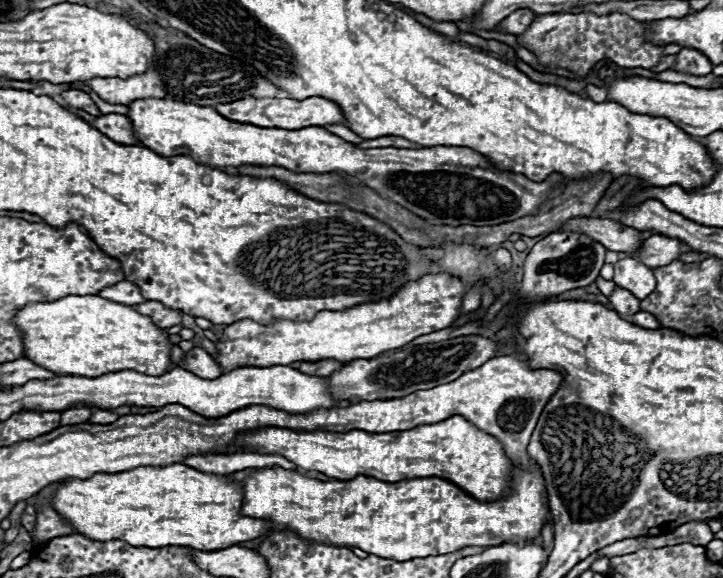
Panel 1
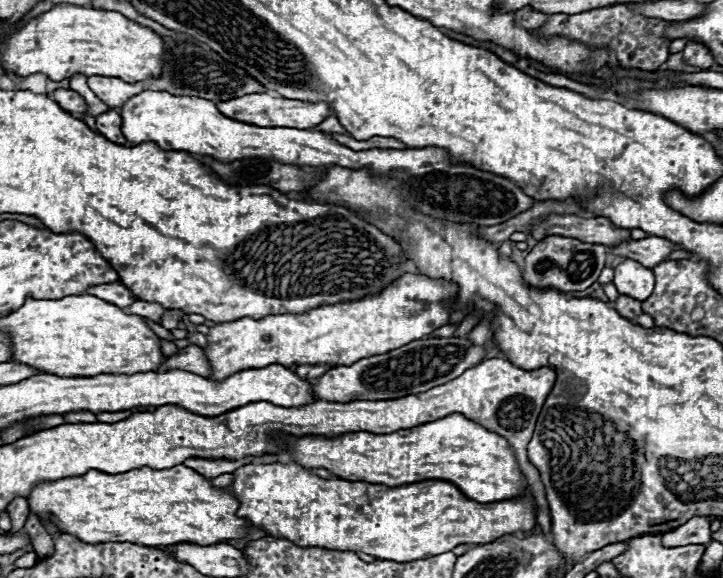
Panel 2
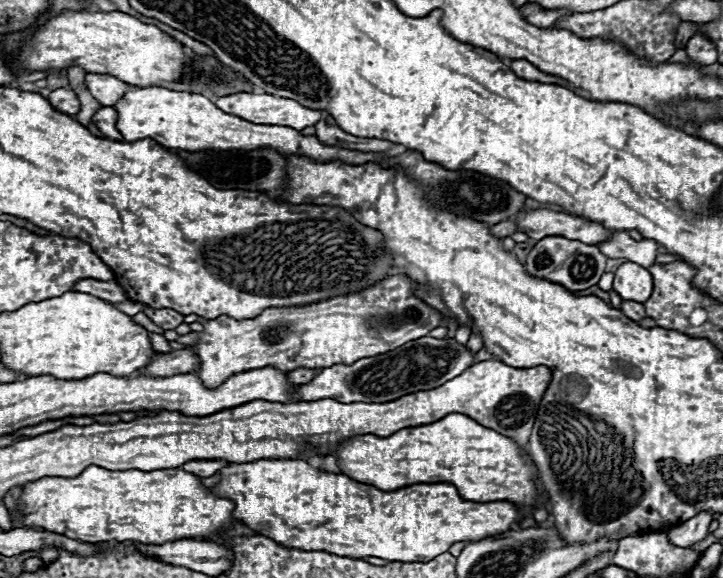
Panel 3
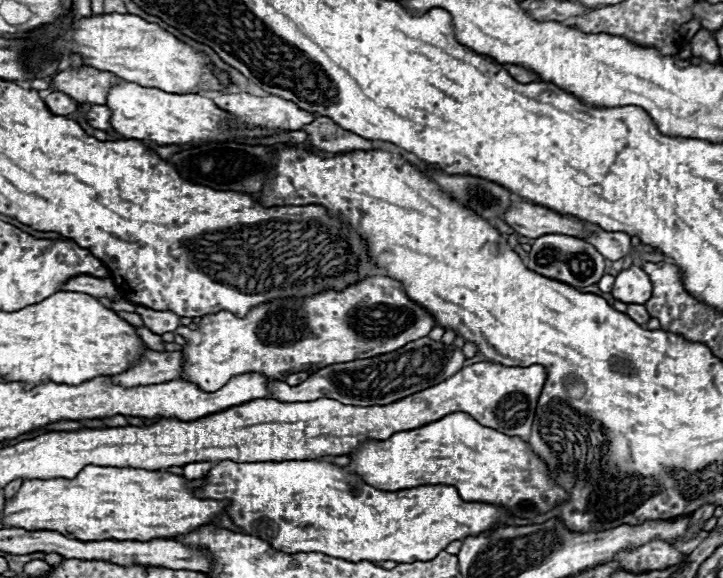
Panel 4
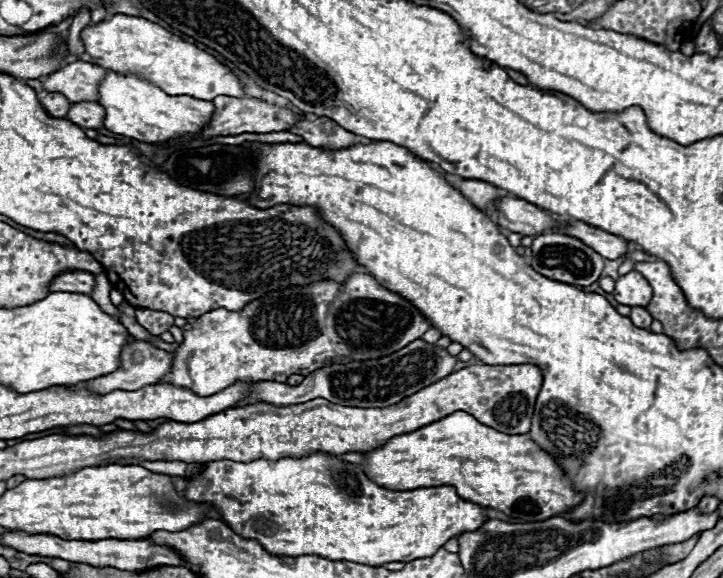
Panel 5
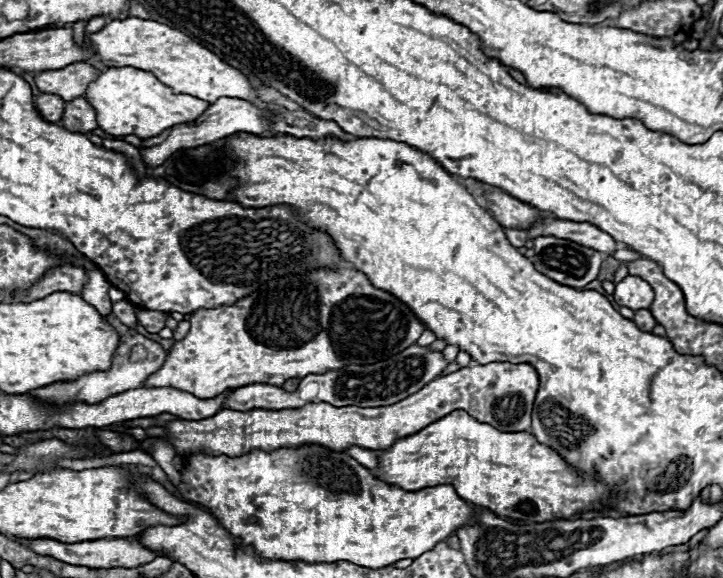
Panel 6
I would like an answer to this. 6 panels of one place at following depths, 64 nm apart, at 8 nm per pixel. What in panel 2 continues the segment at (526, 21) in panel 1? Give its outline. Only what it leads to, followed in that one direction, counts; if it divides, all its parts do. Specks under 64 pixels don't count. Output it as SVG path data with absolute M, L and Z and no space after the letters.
M524 6L524 8L516 10L516 24L520 24L522 28L528 28L528 30L540 28L542 24L548 22L548 18L550 18L550 14L536 12L532 6Z

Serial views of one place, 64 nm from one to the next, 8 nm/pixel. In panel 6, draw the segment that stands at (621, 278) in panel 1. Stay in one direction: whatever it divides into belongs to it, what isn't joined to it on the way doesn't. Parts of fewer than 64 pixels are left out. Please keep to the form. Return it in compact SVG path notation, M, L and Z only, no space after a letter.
M626 276L622 282L616 284L614 298L620 306L640 310L640 308L650 308L654 300L654 292L650 284L640 280L638 276Z

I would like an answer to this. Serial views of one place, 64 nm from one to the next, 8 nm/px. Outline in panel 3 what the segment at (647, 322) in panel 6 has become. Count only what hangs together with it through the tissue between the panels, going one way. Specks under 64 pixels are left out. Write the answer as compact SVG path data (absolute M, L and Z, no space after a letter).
M624 300L624 302L622 302L622 312L624 312L628 318L632 318L634 322L640 322L642 318L646 318L644 304L640 304L640 302L628 302L628 300Z

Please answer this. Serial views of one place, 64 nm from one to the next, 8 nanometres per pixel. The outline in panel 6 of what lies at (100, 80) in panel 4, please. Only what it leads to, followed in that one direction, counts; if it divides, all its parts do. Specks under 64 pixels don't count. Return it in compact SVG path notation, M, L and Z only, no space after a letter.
M74 62L60 70L44 70L34 72L34 80L40 92L56 94L62 100L72 100L78 96L84 96L88 90L88 84L96 80L100 70L92 68L88 62Z

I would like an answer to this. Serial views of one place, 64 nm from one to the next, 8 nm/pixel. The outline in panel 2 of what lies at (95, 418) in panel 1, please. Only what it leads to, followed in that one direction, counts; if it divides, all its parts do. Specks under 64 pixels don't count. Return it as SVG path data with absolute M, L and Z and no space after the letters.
M130 410L126 411L120 411L120 412L102 412L100 414L97 414L97 420L98 422L104 422L104 423L114 423L118 422L120 420L127 419L132 415L132 412Z

